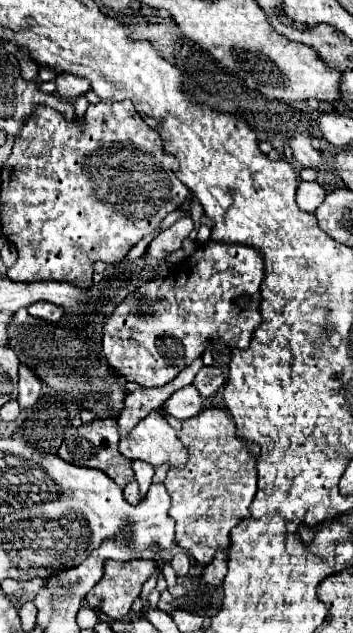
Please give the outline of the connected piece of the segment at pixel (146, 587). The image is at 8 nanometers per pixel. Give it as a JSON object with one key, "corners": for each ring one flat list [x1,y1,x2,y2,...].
{"corners":[[157,563,156,571,153,573,153,575,143,584,142,591,140,594,140,598,142,602,145,605,145,608,140,612,141,617,145,617,146,615,146,607,148,607,150,604,148,602,148,595,150,593,150,589,154,589,156,587,157,578,159,575,159,565]]}

